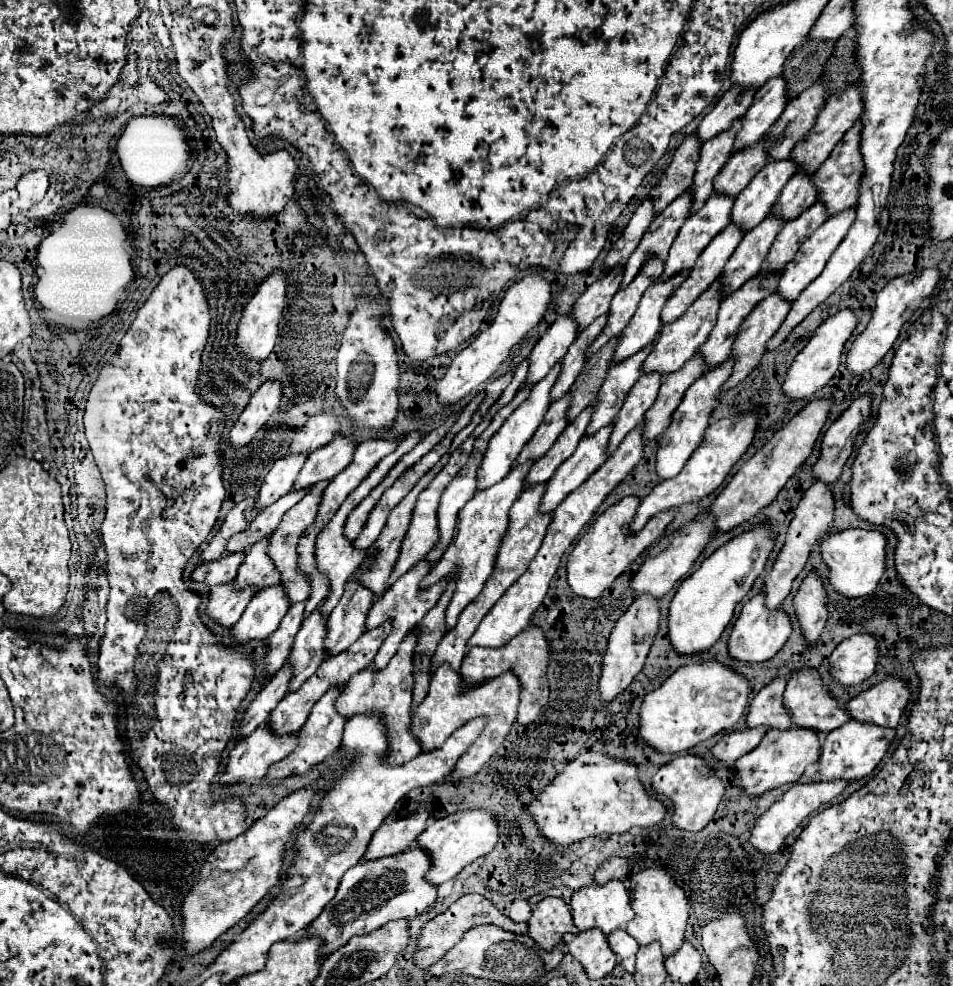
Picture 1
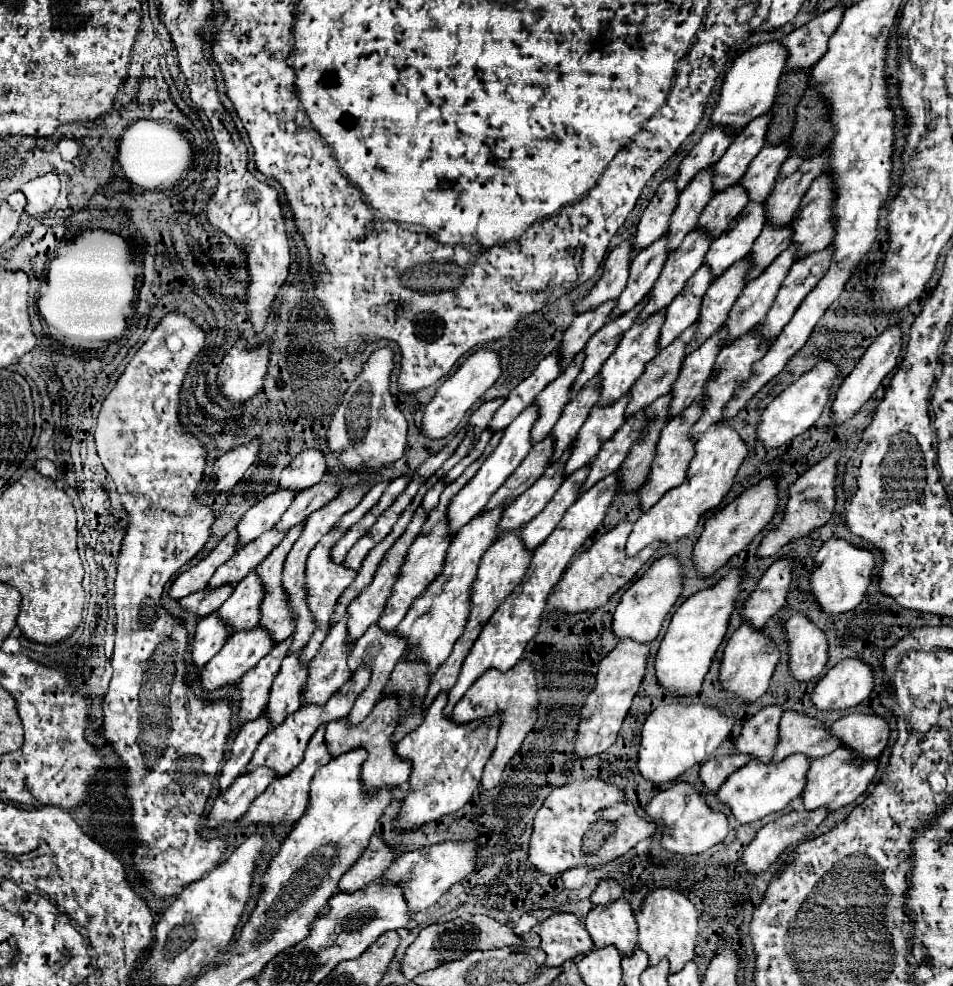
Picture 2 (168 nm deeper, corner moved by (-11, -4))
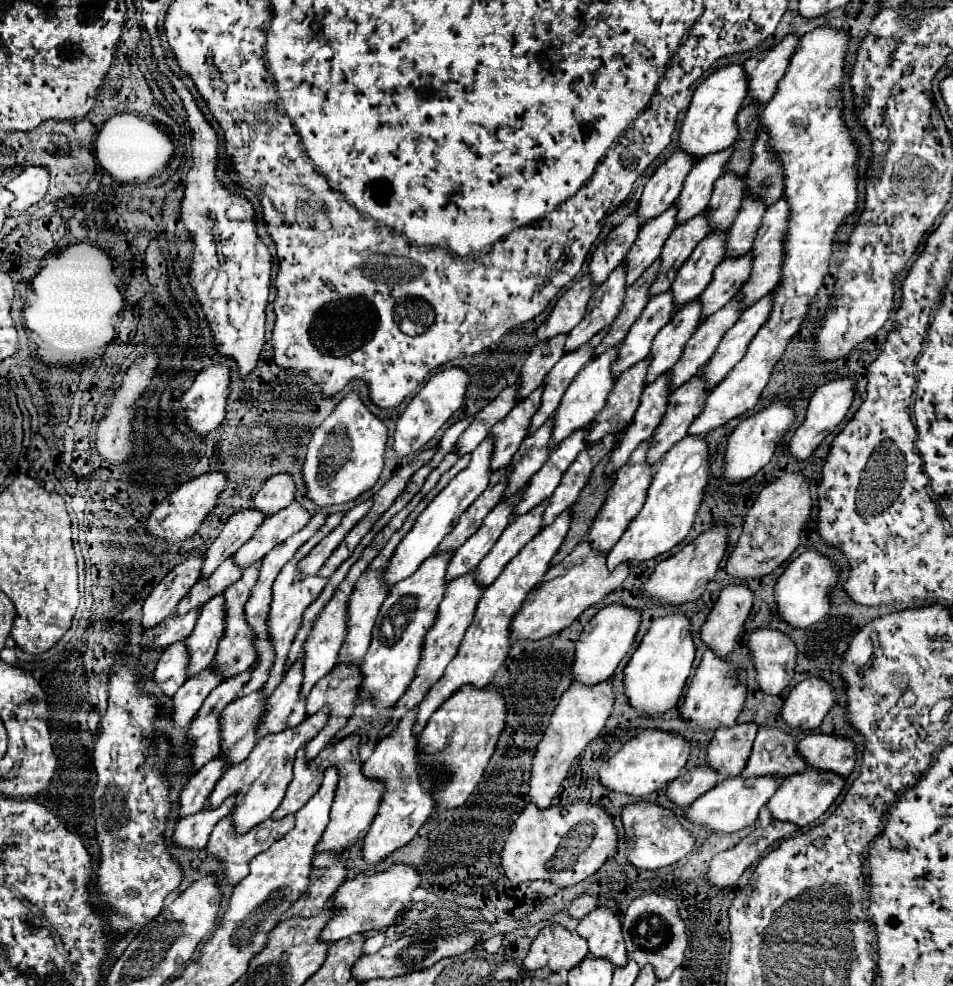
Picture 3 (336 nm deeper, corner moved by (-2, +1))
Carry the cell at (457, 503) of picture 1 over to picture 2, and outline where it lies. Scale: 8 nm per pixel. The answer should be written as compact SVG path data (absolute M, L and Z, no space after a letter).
M435 509L429 513L429 519L427 523L423 525L421 533L417 535L415 543L409 547L407 555L405 555L405 561L403 561L403 567L393 583L393 589L391 589L391 597L377 621L379 629L385 631L385 633L393 633L393 629L397 627L399 619L403 619L403 615L407 613L411 601L425 591L425 587L435 579L435 575L441 571L443 567L443 559L445 559L445 551L447 547L451 545L451 539L449 539L449 533L447 533L447 521L445 517L435 517Z

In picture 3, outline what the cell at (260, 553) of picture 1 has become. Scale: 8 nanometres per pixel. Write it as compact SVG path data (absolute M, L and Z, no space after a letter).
M224 594L214 596L210 602L202 606L202 614L192 630L192 634L186 638L186 646L190 650L190 666L188 676L196 674L214 658L218 644L226 630L226 600Z

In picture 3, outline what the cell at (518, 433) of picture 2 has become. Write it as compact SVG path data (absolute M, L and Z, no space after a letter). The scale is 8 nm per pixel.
M488 436L474 452L472 452L472 460L468 464L468 468L464 468L460 474L456 474L448 486L428 504L428 508L418 516L416 524L412 526L412 530L406 534L406 538L400 542L400 546L396 548L388 568L386 568L386 580L390 584L396 584L404 578L408 578L414 568L418 568L430 554L434 554L434 550L438 548L438 544L444 540L446 534L452 532L452 528L458 524L460 516L466 512L466 508L486 490L490 476L492 476L492 468L490 468L490 460L494 454L494 440L492 436Z

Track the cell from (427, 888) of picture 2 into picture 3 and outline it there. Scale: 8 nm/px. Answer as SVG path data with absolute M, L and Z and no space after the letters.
M392 864L388 870L366 874L360 872L352 880L346 880L338 892L332 896L334 906L342 906L342 914L326 924L322 930L322 938L326 940L342 940L358 932L368 930L386 930L386 926L394 926L404 908L408 908L412 892L420 886L420 872L410 864Z

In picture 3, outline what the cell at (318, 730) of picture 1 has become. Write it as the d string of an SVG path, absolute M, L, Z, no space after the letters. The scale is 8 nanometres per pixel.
M228 814L228 816L224 816L224 818L216 824L216 828L212 830L206 850L212 852L212 854L216 854L220 860L224 860L224 864L226 864L226 870L224 870L224 872L226 872L226 876L228 876L228 882L230 882L230 884L238 884L238 882L248 874L248 870L250 870L250 860L252 860L256 854L268 850L268 846L274 844L276 840L280 840L284 834L288 834L288 832L294 828L294 822L296 822L296 816L294 816L294 814L288 814L288 816L280 818L280 820L268 818L268 820L264 820L262 824L254 826L250 832L246 832L246 834L236 834L234 818L232 818L232 814Z

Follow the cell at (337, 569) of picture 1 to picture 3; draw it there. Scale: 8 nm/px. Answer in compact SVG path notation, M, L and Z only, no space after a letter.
M346 512L330 514L328 520L326 520L326 524L324 524L308 542L304 542L304 544L298 548L298 552L294 554L294 558L280 570L280 574L278 574L278 578L276 578L276 582L274 582L274 598L272 598L272 608L270 608L270 622L268 622L268 626L270 626L270 638L274 638L276 660L274 660L274 670L270 672L270 678L268 678L266 686L264 686L268 694L272 694L274 688L276 688L276 686L282 682L282 678L284 678L284 672L286 672L286 670L284 670L284 668L286 668L286 658L288 658L288 652L290 652L290 646L292 646L292 642L294 642L296 632L298 632L300 626L302 626L302 614L304 614L304 610L318 598L318 594L320 594L320 592L324 590L324 586L328 584L328 578L302 574L300 568L298 568L298 564L300 564L302 558L308 556L308 552L310 552L324 536L328 536L328 534L340 524L340 520L342 520L344 516L346 516Z

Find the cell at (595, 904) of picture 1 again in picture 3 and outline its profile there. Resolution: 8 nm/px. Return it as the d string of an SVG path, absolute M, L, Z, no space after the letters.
M598 906L580 920L576 932L588 940L590 954L608 958L614 966L626 964L626 944L622 938L620 918L606 906Z

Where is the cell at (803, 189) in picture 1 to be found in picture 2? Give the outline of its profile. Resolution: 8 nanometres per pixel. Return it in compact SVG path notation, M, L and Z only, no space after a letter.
M767 223L763 227L761 235L755 239L751 251L747 253L749 259L755 259L755 271L751 271L751 279L759 277L773 263L773 259L789 247L789 237L791 237L791 225L775 229Z

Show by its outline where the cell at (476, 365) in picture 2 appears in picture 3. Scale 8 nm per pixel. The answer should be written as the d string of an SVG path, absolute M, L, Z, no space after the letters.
M450 366L438 374L434 374L426 386L412 398L404 414L400 416L394 432L394 450L398 456L410 456L420 450L434 434L448 422L448 418L462 406L466 388L470 384L470 372L462 366Z

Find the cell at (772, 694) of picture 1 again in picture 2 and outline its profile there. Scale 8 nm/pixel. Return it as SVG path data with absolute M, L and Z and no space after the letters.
M763 707L753 715L735 739L735 753L745 753L751 759L769 763L775 743L779 739L779 719L783 715L781 707Z

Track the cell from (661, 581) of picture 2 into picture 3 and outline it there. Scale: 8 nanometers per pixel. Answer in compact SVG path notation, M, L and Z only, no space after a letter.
M622 602L604 606L582 630L580 640L576 644L576 658L574 658L574 680L584 684L594 684L600 680L606 680L614 674L618 662L624 658L624 654L632 648L636 632L642 622L642 612L638 608L630 608Z

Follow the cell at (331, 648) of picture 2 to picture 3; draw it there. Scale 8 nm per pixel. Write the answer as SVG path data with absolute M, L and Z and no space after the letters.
M298 658L270 696L270 714L266 714L266 726L262 726L262 734L298 726L298 722L304 718L306 698L302 696L302 658Z

